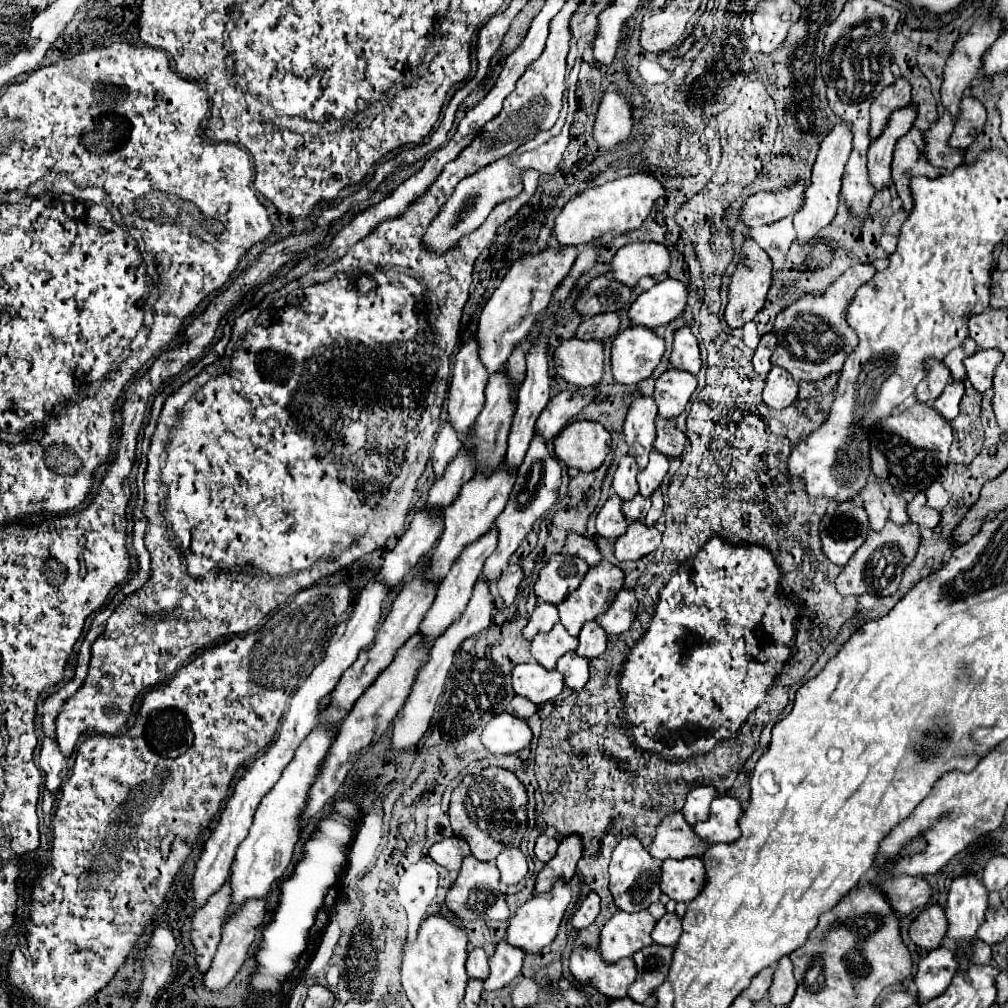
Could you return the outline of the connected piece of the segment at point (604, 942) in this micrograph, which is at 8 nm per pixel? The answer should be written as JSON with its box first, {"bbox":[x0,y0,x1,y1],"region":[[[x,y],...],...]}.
{"bbox":[600,910,656,964],"region":[[[618,910],[602,928],[600,932],[600,956],[604,962],[614,964],[622,958],[632,956],[634,952],[652,944],[650,932],[656,920],[650,916],[648,910],[628,914]]]}

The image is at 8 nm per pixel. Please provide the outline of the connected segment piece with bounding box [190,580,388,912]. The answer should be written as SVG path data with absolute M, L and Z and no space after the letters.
M372 580L366 584L366 588L362 590L354 610L350 612L350 618L342 620L330 642L328 642L328 648L326 648L326 654L322 658L322 662L312 670L312 674L304 680L304 684L298 688L298 692L292 696L290 700L290 708L286 712L286 718L280 726L280 732L276 736L276 740L272 742L272 746L268 746L268 750L264 750L258 758L254 758L244 774L240 776L240 780L236 782L232 794L228 796L226 800L226 806L220 814L220 820L216 824L216 828L212 830L212 836L206 840L204 844L204 850L200 854L200 860L196 862L196 870L190 878L190 886L192 886L192 910L200 910L208 898L218 892L222 888L222 884L228 880L230 876L230 864L234 860L234 854L236 854L236 848L238 844L246 838L248 834L248 828L252 824L252 816L260 804L260 800L272 790L272 786L278 782L282 770L290 764L296 748L300 746L300 742L306 738L306 734L310 734L310 730L314 730L314 726L318 724L318 702L328 696L334 686L338 684L338 678L344 674L344 670L358 658L358 652L362 650L362 646L368 646L374 636L376 636L376 624L380 622L380 610L382 610L382 602L386 598L386 586L382 586L380 582Z

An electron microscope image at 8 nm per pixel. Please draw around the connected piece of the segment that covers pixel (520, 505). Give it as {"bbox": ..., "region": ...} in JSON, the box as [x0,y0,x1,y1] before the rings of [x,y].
{"bbox":[482,436,560,584],"region":[[[534,436],[530,442],[530,448],[526,452],[526,458],[522,462],[522,466],[518,468],[516,474],[516,482],[514,482],[514,490],[510,492],[510,498],[506,502],[504,512],[496,518],[496,526],[498,526],[498,546],[492,552],[492,556],[486,560],[484,570],[482,570],[482,578],[490,584],[498,582],[498,578],[502,576],[504,566],[508,566],[508,558],[516,552],[516,548],[522,544],[522,540],[526,538],[526,534],[532,530],[532,524],[548,510],[552,508],[552,504],[558,498],[558,488],[560,488],[560,464],[556,458],[550,456],[544,440],[540,436]]]}

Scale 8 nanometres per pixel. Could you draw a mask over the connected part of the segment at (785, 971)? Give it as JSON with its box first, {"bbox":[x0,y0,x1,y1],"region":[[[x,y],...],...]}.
{"bbox":[768,956,796,1006],"region":[[[784,956],[778,962],[774,982],[768,990],[768,998],[774,1006],[782,1006],[782,1004],[788,1004],[792,1000],[794,992],[796,992],[796,978],[792,974],[792,962],[788,956]]]}

